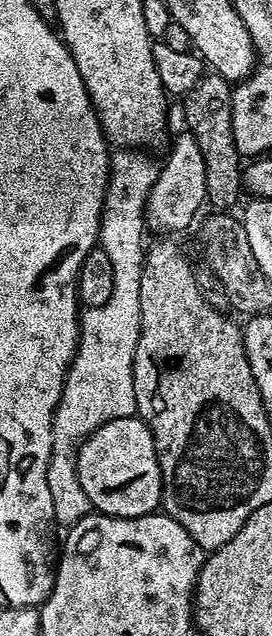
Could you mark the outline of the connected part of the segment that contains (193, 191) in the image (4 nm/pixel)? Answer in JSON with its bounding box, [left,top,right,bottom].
[144,131,207,235]

